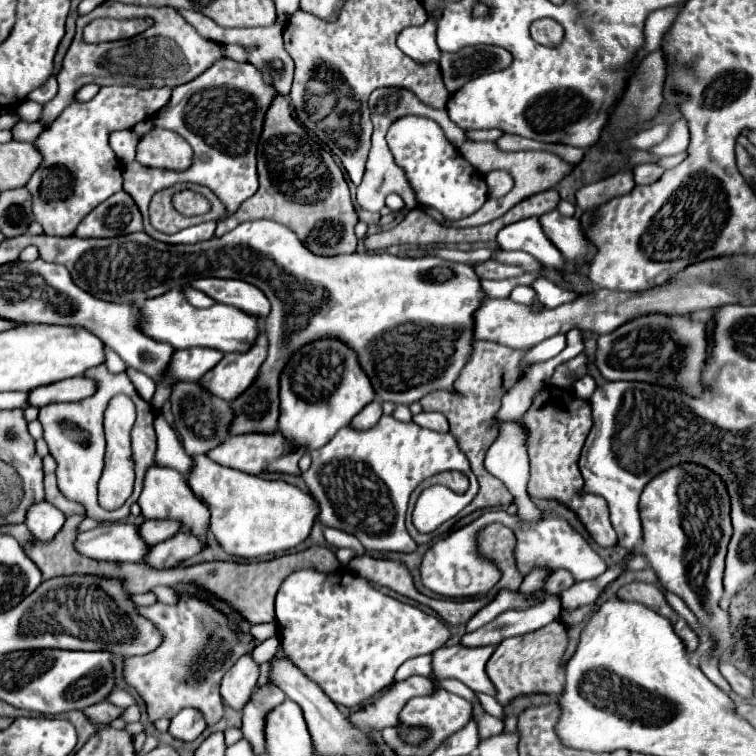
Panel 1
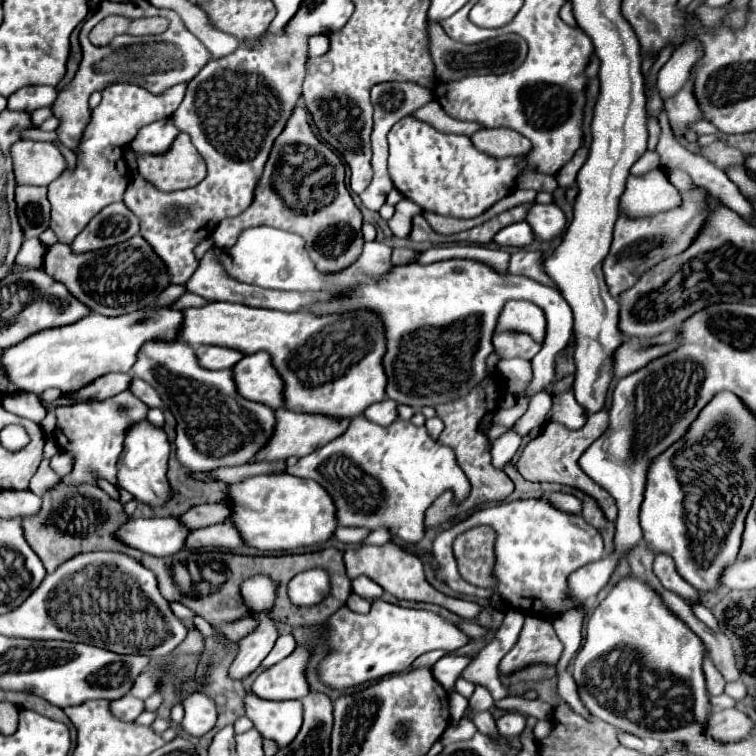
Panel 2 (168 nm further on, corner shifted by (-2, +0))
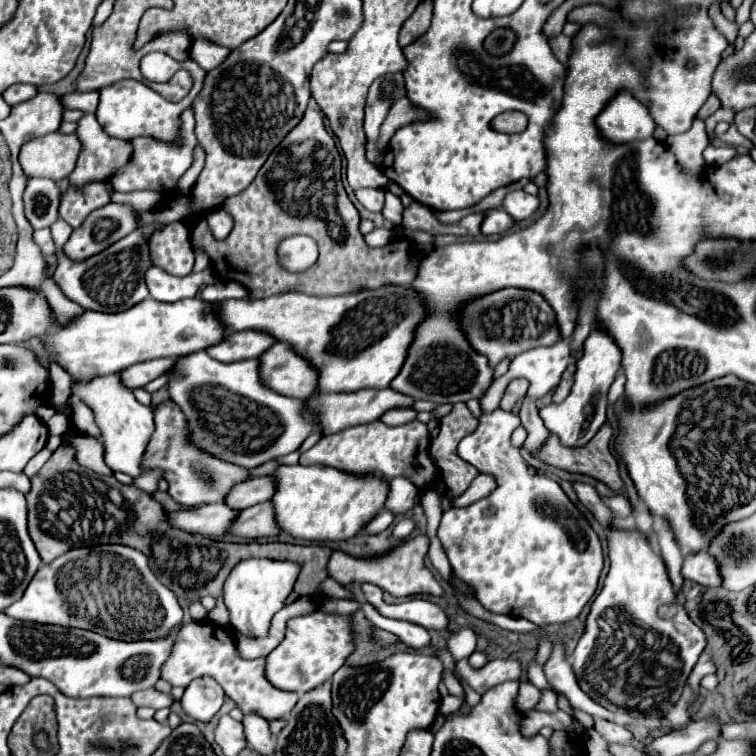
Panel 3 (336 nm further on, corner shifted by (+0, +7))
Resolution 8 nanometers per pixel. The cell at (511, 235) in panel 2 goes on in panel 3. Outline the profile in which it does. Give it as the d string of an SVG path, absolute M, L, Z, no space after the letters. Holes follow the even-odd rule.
M488 209L484 213L484 221L482 221L480 229L482 229L484 235L502 235L512 225L514 225L514 221L504 209Z

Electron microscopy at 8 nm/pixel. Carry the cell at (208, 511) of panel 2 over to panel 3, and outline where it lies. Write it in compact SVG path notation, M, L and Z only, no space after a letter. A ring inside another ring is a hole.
M264 475L264 477L248 479L248 481L232 487L232 495L228 495L228 499L224 499L224 503L228 507L246 509L246 507L252 507L252 505L272 499L274 493L276 493L276 477Z

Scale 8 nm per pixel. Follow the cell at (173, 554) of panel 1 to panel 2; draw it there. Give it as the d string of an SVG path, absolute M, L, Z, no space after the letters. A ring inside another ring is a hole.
M230 522L206 526L202 530L192 530L186 536L186 548L190 550L200 550L200 548L224 548L224 550L234 550L242 544L240 534L230 526Z

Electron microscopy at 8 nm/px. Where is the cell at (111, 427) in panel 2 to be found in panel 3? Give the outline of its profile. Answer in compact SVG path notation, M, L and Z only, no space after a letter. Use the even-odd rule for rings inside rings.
M74 399L72 407L74 407L74 417L72 417L74 427L76 427L82 435L100 437L100 429L96 427L96 423L94 423L94 419L92 419L92 411L88 411L88 407L84 407L84 403L80 403L80 399Z

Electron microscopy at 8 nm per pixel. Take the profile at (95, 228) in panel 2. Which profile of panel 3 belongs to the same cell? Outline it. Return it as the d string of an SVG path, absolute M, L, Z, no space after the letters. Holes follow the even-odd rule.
M108 203L72 231L70 239L64 245L64 255L72 261L84 261L112 243L116 243L120 237L126 237L134 231L136 217L128 205L116 205Z

